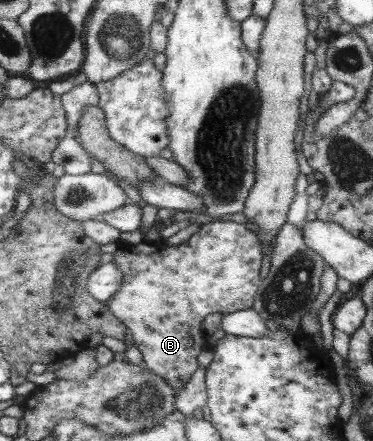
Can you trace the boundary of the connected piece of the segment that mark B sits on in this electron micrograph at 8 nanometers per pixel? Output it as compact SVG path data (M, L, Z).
M212 221L178 246L169 247L162 242L152 244L138 240L126 246L121 245L113 256L115 266L123 272L123 287L106 304L114 312L114 316L128 326L135 345L144 357L145 366L177 390L185 388L191 376L200 368L199 356L208 343L203 329L206 317L215 313L231 314L251 309L262 284L261 242L255 232L237 222Z

